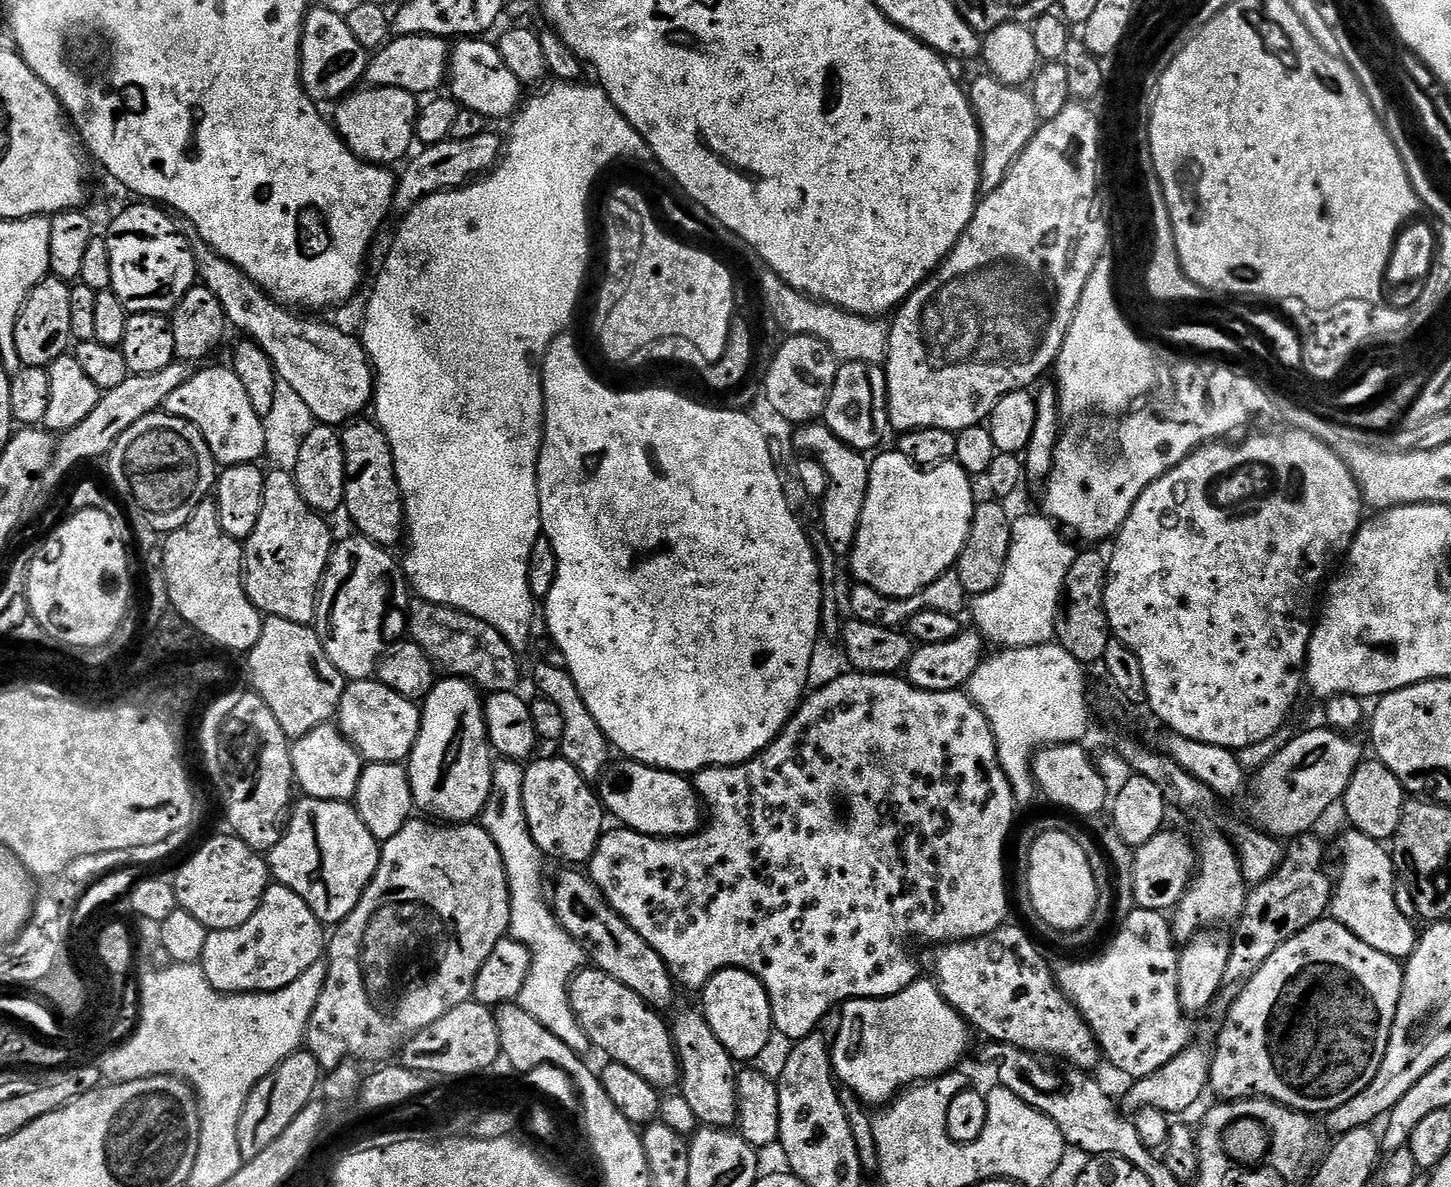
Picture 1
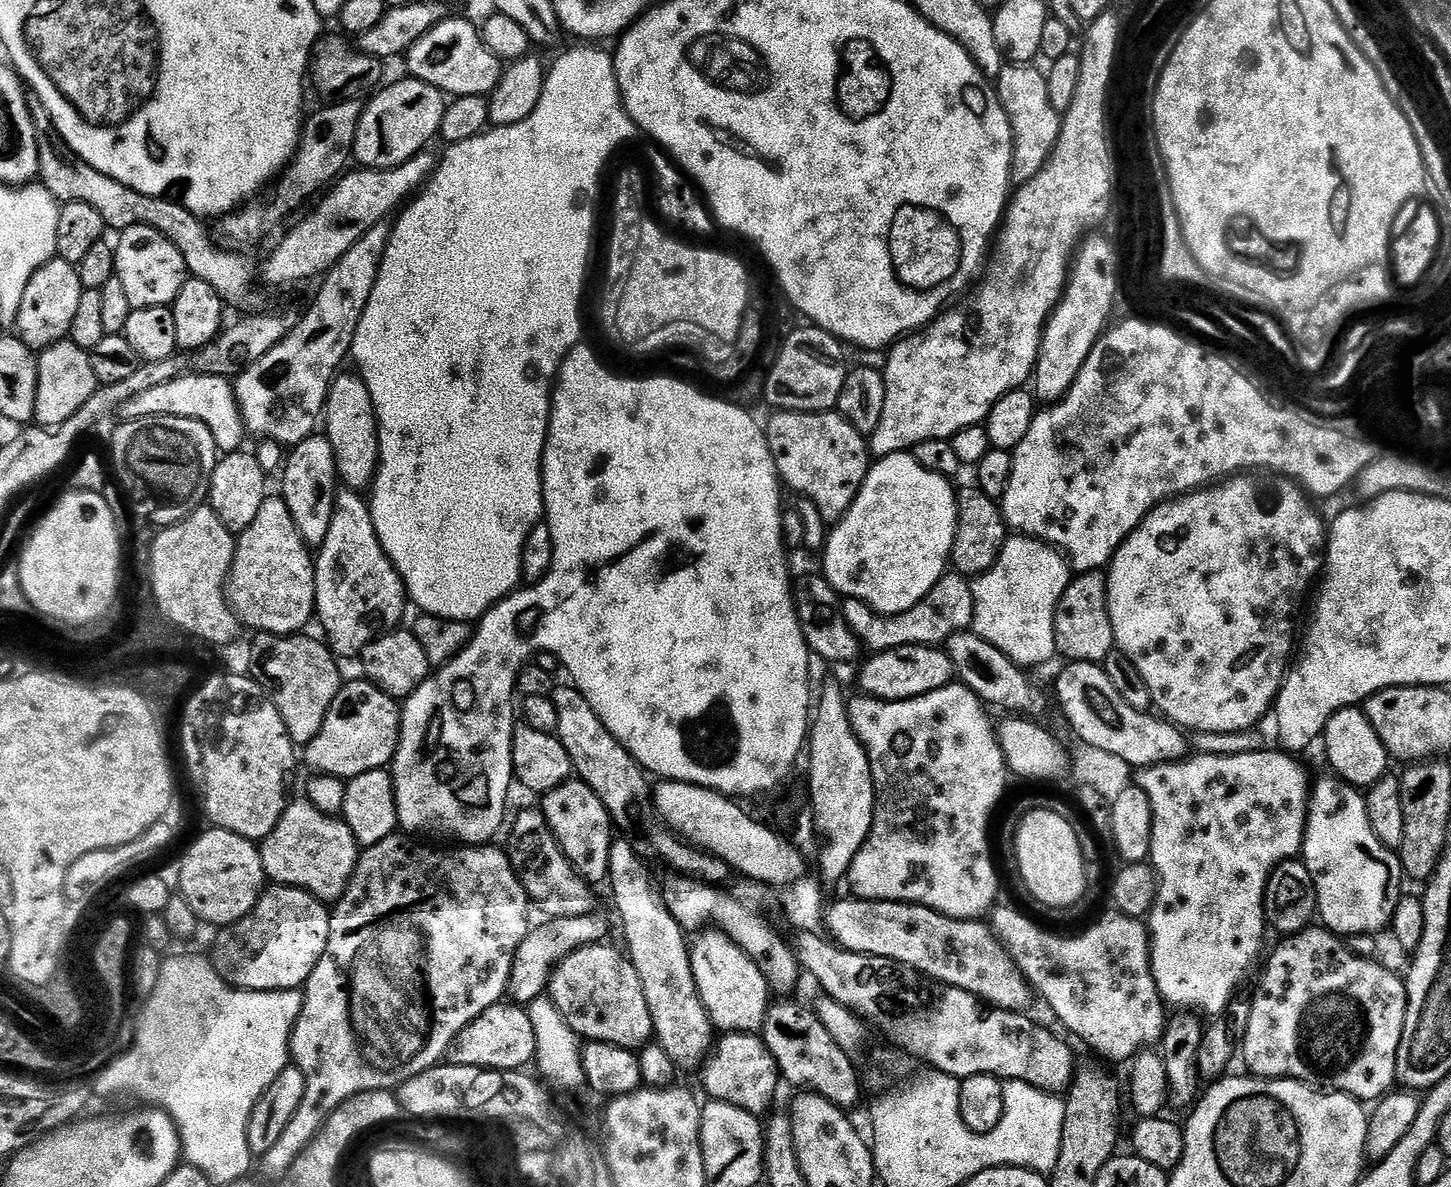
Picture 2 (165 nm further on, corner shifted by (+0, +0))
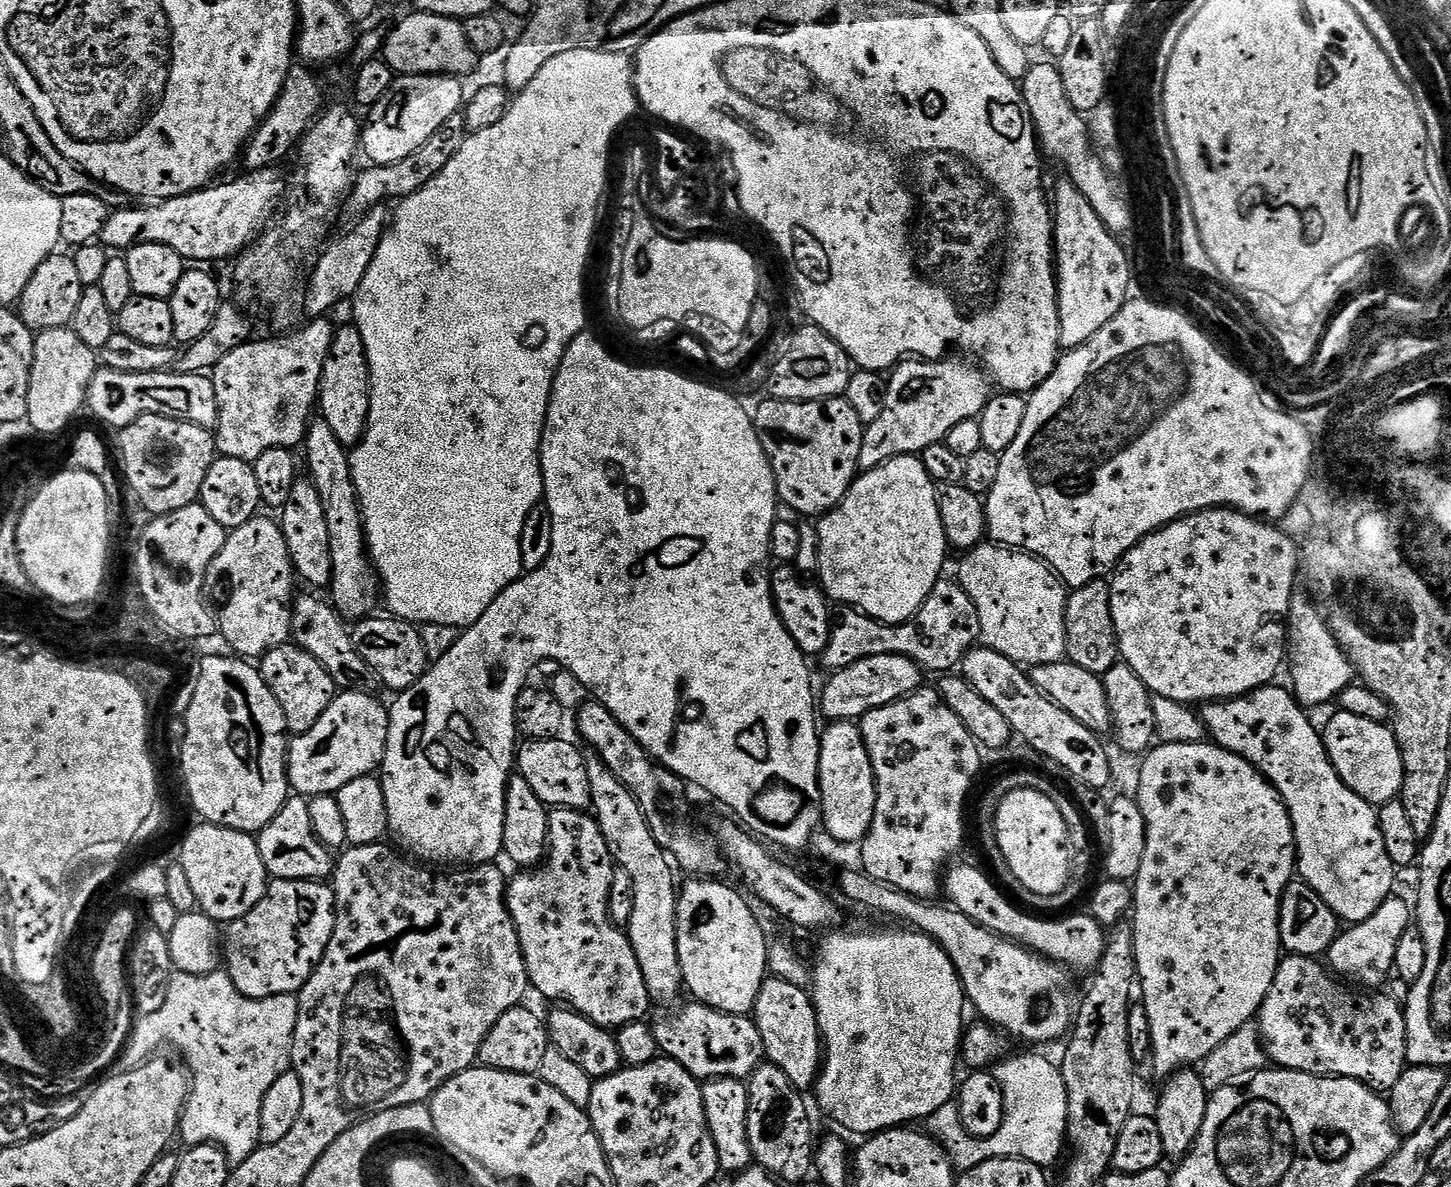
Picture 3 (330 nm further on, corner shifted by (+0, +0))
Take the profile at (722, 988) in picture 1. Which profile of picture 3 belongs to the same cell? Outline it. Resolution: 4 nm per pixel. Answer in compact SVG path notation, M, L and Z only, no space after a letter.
M692 878L689 884L679 889L676 902L676 945L684 988L693 1001L705 1004L719 1012L747 1016L756 1007L756 999L762 990L768 971L769 937L764 937L764 928L752 908L731 888L719 879Z

